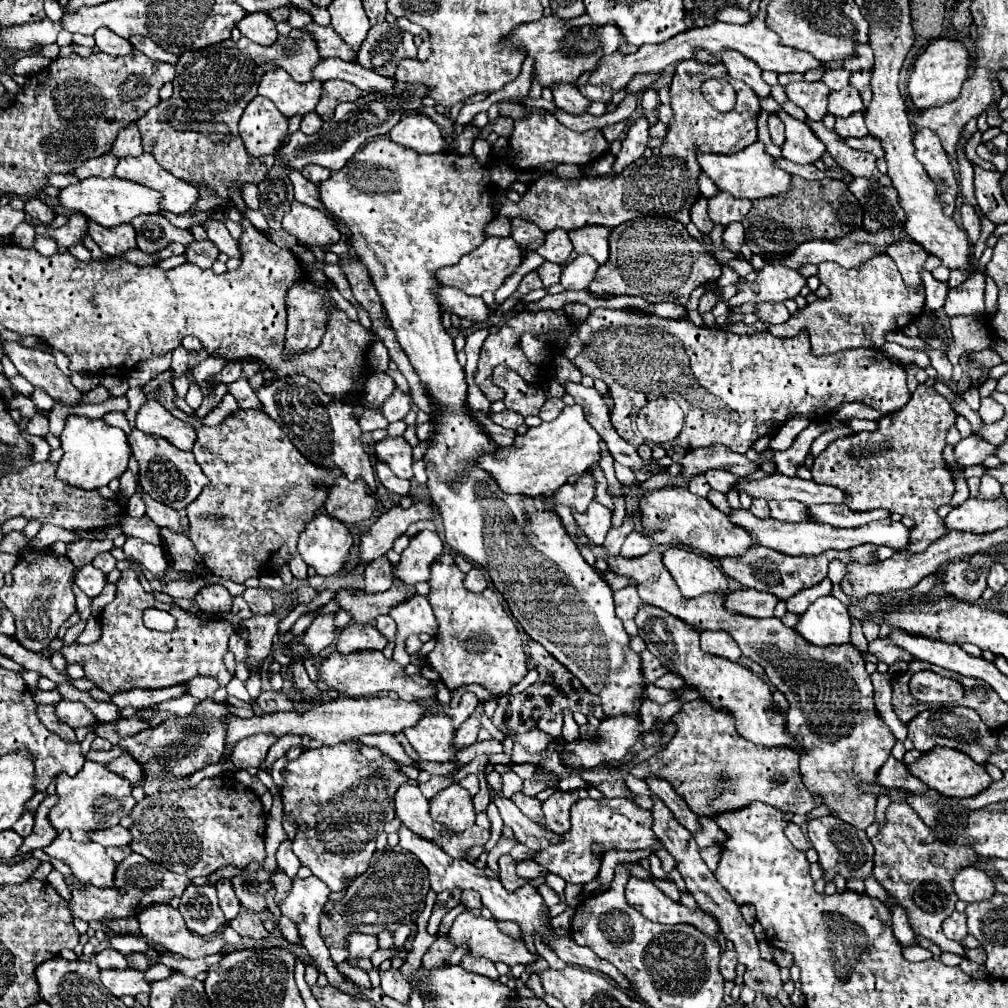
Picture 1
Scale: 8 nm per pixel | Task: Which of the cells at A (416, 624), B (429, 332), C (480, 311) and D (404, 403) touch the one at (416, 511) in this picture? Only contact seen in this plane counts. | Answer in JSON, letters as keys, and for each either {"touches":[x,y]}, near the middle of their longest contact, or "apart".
{"A":"apart","B":{"touches":[432,504]},"C":"apart","D":"apart"}

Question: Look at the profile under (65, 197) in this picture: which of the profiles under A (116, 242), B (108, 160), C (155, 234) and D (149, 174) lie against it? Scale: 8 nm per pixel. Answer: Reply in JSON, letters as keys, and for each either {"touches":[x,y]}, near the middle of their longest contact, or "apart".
{"A":{"touches":[105,225]},"B":{"touches":[97,176]},"C":{"touches":[144,214]},"D":{"touches":[143,185]}}

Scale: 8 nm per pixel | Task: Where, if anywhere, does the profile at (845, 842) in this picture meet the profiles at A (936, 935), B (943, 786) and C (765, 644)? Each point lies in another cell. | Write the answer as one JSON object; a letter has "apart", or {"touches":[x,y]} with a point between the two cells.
{"A":{"touches":[873,855]},"B":"apart","C":{"touches":[847,823]}}

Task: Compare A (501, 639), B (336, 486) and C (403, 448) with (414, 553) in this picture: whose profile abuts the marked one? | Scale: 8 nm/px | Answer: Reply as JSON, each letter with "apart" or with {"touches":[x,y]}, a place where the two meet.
{"A":{"touches":[431,565]},"B":"apart","C":"apart"}

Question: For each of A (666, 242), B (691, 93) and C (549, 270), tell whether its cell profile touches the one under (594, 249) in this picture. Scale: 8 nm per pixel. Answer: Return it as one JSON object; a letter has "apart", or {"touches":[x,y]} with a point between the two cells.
{"A":{"touches":[608,247]},"B":{"touches":[590,225]},"C":"apart"}

